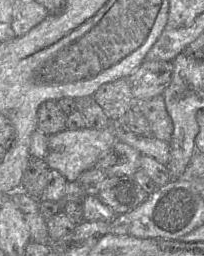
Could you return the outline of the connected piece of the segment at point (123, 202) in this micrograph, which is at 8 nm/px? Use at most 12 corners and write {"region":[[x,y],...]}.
{"region":[[109,176],[98,199],[116,215],[147,198],[133,176]]}

